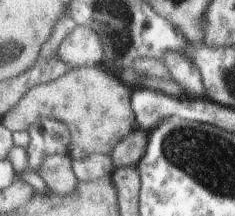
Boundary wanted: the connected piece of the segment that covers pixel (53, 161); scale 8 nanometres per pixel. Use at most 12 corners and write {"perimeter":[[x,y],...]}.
{"perimeter":[[71,154],[48,157],[40,176],[59,195],[74,195]]}

